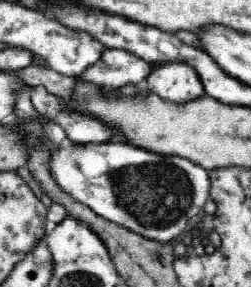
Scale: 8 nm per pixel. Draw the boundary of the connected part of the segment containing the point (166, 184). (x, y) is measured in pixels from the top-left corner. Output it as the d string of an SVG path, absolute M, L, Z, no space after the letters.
M108 142L104 143L88 143L87 145L72 145L65 143L60 149L54 150L54 157L52 166L54 170L55 178L58 178L58 183L67 191L70 192L75 198L78 198L81 202L86 202L93 210L97 211L101 216L107 217L109 220L122 224L125 228L131 229L137 234L142 234L145 238L153 238L155 240L162 240L163 242L173 241L173 239L180 233L187 233L190 229L190 224L187 222L191 216L199 214L205 206L205 200L209 200L211 194L211 187L213 178L211 173L201 166L195 166L183 158L171 158L171 156L163 156L140 150L133 146L129 146L125 143L112 144Z

